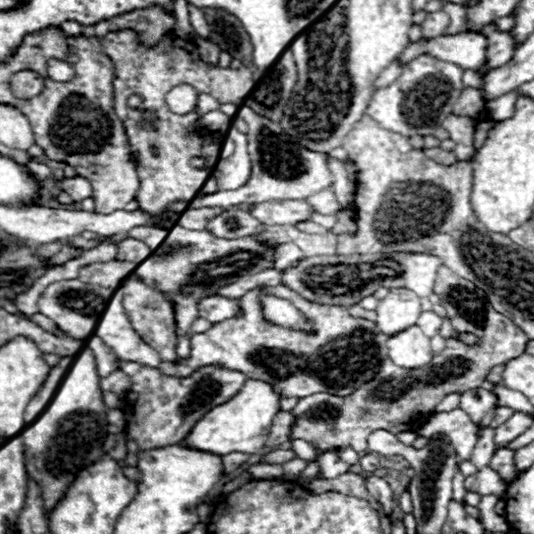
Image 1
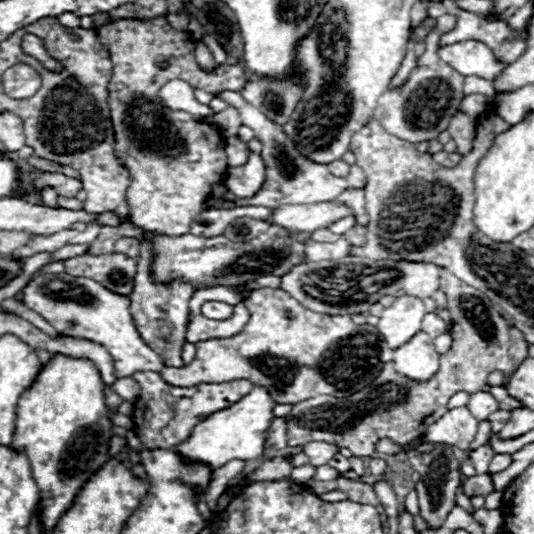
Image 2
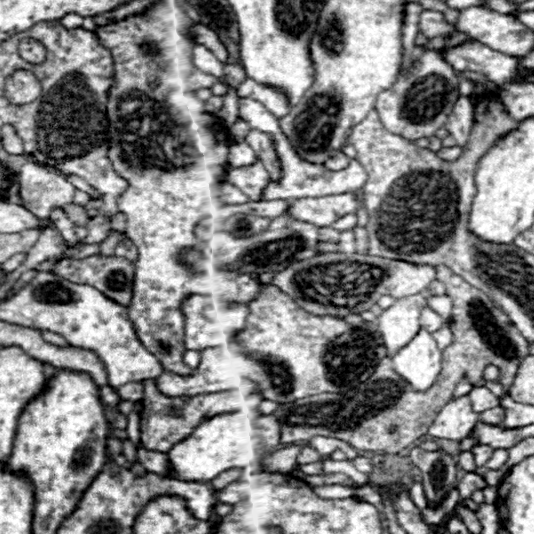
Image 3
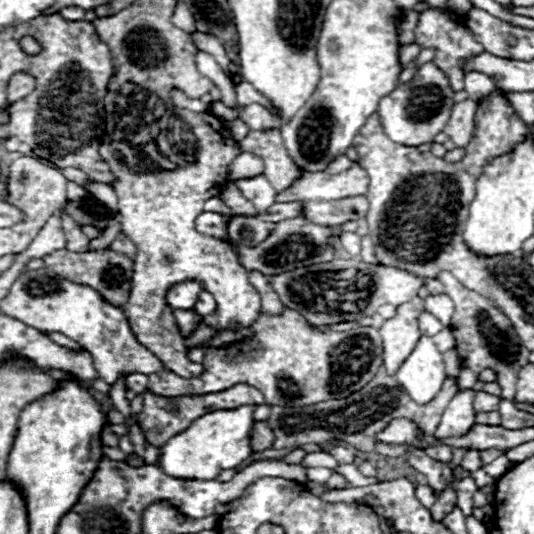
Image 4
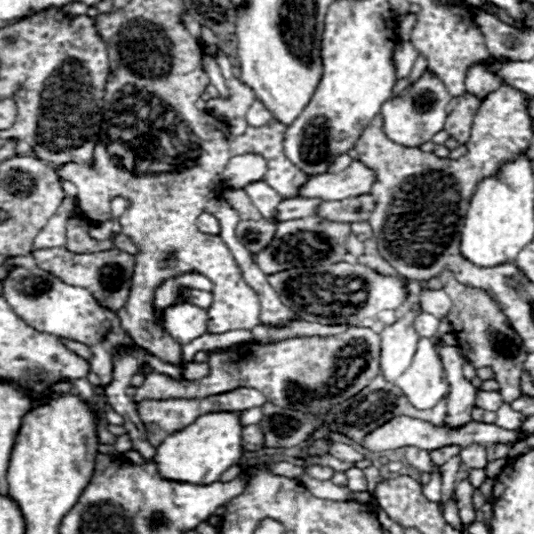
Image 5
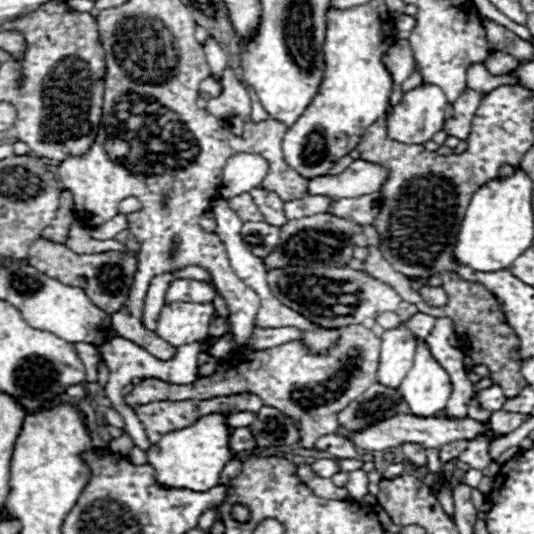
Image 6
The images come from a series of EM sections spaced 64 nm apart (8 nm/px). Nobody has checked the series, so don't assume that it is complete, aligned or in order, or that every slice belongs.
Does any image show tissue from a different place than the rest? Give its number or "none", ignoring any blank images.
none

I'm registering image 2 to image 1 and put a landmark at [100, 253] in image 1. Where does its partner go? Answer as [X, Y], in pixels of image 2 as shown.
[93, 248]

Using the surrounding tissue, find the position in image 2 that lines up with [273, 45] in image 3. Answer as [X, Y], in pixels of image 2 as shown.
[274, 49]

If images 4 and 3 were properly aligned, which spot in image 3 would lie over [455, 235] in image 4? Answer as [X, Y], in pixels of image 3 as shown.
[454, 231]

